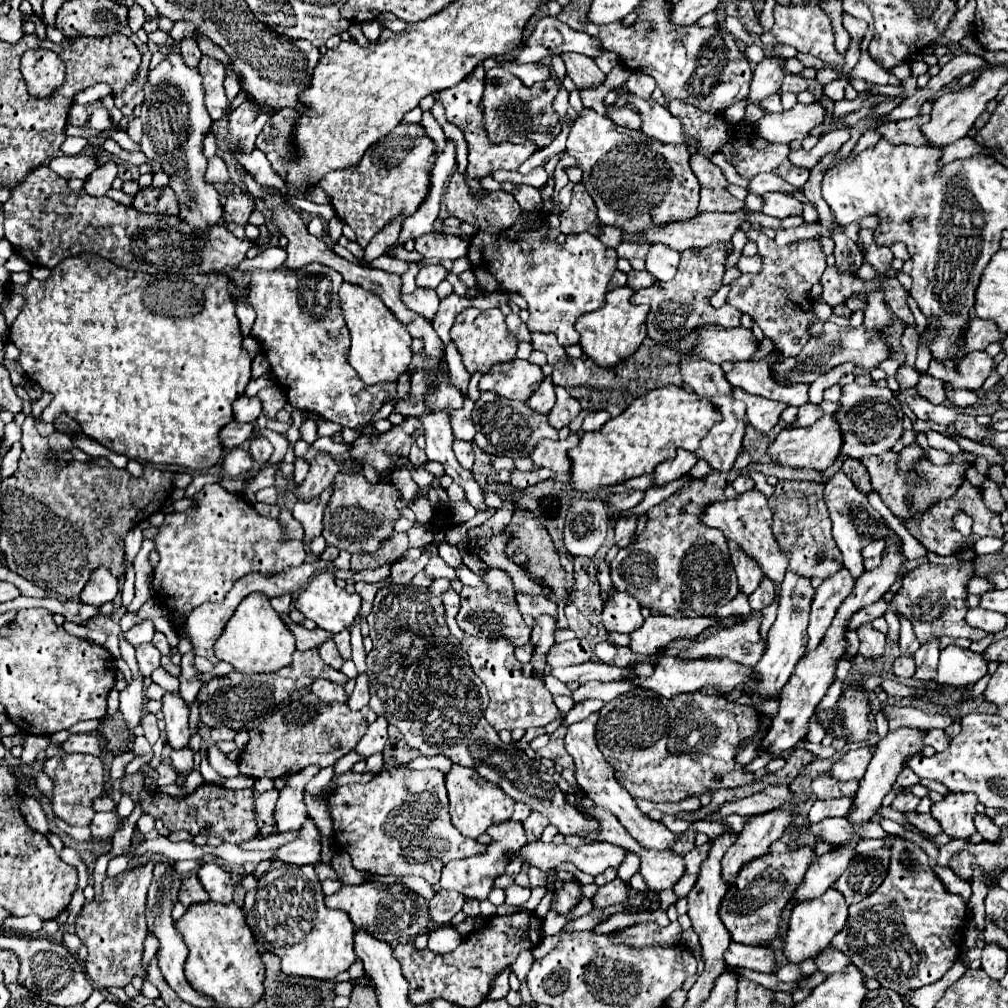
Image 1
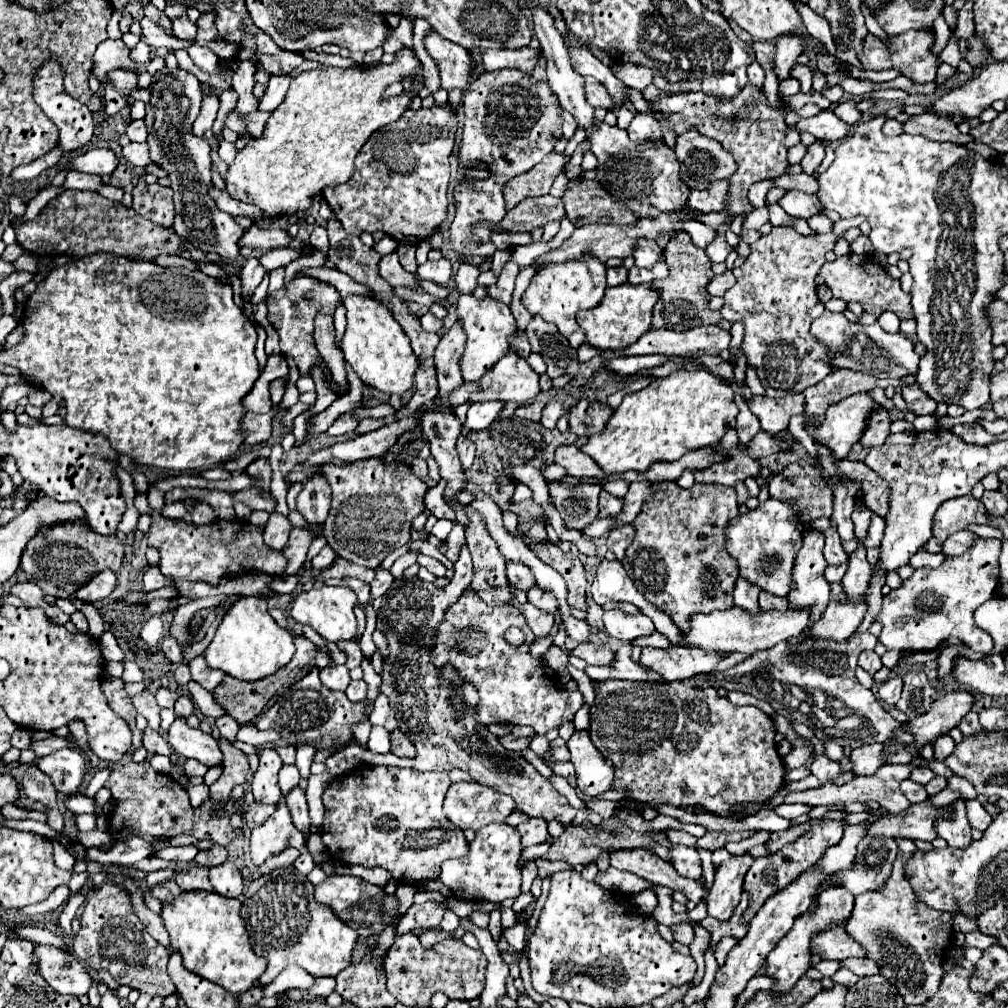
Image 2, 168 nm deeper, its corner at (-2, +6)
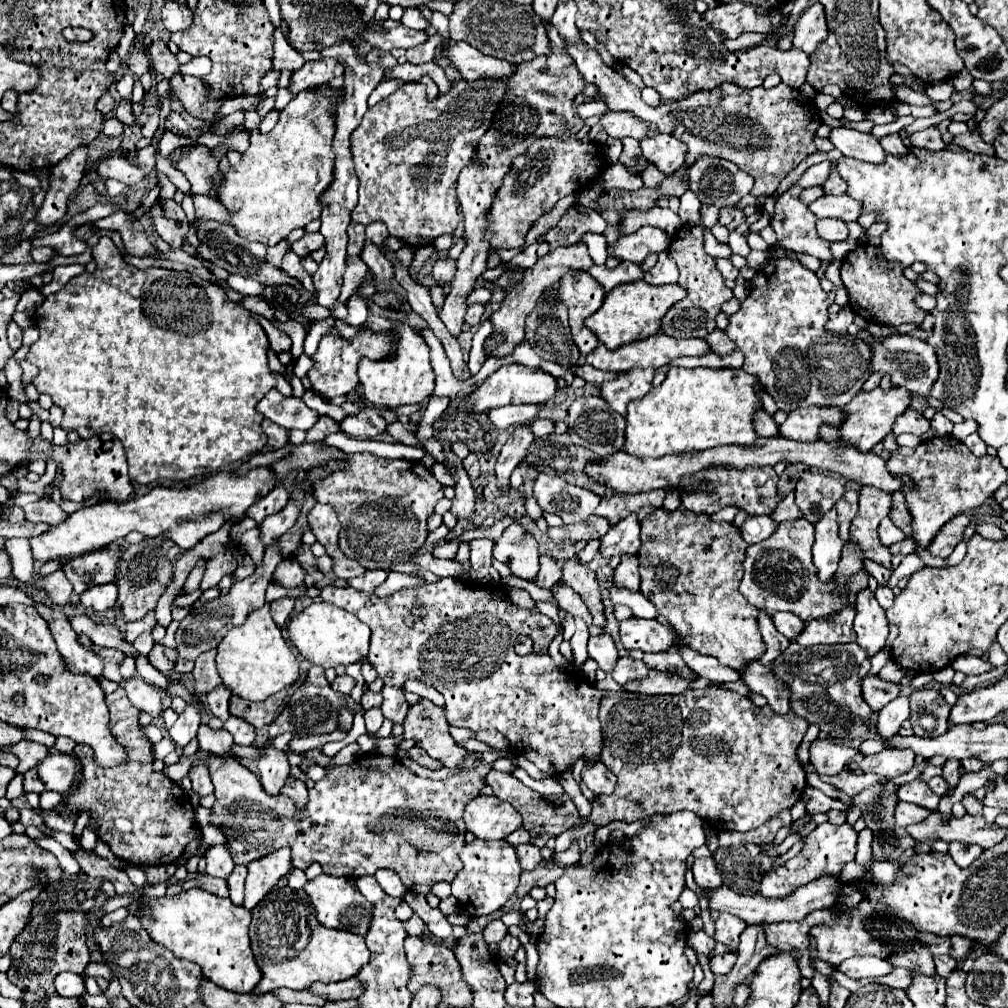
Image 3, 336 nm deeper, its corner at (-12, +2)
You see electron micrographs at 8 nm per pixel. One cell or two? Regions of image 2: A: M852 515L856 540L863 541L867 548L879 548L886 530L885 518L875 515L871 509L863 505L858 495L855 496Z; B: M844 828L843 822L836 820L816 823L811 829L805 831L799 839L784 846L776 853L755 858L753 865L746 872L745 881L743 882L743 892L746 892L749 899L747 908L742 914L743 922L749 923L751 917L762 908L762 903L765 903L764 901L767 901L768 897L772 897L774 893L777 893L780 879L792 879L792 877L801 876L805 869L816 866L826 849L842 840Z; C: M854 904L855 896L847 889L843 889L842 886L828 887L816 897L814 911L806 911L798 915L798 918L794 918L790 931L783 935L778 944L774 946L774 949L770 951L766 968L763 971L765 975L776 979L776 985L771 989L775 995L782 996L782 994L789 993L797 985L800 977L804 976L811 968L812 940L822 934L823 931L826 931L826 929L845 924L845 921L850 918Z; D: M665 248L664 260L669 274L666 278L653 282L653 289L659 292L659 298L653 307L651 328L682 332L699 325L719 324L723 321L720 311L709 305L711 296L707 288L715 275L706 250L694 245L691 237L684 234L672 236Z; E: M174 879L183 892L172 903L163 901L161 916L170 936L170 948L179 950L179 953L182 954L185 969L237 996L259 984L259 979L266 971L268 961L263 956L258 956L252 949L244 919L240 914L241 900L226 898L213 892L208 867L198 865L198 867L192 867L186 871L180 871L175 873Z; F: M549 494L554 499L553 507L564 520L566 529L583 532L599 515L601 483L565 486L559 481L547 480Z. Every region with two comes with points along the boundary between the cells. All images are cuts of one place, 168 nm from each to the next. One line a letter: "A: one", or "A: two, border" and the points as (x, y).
A: two, border (874, 514), (870, 518), (866, 530), (867, 533), (863, 540)
B: one
C: one
D: one
E: two, border (183, 892), (196, 889), (212, 892)
F: one

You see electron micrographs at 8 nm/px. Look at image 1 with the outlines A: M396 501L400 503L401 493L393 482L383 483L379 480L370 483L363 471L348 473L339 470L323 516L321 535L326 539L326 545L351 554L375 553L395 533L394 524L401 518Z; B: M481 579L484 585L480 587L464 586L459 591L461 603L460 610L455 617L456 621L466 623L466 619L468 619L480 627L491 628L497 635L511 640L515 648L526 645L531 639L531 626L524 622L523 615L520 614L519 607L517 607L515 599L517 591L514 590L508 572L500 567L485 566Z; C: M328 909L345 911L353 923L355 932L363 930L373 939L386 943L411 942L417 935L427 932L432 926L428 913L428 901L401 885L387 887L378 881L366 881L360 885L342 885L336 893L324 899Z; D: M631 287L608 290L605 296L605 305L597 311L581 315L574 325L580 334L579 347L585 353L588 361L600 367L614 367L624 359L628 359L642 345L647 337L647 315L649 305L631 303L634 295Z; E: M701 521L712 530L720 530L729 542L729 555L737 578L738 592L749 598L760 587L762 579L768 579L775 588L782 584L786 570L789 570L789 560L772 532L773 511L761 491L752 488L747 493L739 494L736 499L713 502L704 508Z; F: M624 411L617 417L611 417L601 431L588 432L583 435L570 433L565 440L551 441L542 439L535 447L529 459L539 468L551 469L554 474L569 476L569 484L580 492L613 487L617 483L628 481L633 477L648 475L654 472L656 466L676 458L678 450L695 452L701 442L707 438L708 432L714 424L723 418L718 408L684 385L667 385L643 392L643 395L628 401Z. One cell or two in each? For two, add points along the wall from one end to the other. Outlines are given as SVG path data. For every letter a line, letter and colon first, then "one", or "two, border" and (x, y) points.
A: one
B: one
C: one
D: one
E: two, border (729, 542), (734, 542), (756, 564), (765, 578)
F: two, border (581, 436), (578, 444), (567, 451), (570, 460), (569, 476)

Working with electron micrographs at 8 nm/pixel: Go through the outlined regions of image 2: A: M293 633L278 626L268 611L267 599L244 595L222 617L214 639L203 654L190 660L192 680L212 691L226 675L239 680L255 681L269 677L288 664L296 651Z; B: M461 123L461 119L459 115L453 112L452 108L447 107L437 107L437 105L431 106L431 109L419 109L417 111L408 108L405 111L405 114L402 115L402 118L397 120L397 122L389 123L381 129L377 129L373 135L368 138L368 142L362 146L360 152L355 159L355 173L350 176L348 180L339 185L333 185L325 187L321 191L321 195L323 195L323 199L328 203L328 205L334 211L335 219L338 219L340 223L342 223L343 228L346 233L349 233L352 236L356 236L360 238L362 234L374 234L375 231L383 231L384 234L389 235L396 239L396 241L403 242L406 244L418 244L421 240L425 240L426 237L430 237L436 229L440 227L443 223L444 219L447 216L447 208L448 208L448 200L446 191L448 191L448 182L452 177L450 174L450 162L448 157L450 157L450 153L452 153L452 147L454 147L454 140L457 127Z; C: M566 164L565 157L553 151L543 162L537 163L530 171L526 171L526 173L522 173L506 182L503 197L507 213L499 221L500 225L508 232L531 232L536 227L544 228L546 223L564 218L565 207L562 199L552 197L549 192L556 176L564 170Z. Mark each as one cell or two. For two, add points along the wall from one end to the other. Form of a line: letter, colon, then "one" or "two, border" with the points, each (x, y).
A: two, border (203, 654), (205, 661), (211, 667), (219, 668), (227, 674)
B: one
C: two, border (548, 194), (527, 197), (507, 210)

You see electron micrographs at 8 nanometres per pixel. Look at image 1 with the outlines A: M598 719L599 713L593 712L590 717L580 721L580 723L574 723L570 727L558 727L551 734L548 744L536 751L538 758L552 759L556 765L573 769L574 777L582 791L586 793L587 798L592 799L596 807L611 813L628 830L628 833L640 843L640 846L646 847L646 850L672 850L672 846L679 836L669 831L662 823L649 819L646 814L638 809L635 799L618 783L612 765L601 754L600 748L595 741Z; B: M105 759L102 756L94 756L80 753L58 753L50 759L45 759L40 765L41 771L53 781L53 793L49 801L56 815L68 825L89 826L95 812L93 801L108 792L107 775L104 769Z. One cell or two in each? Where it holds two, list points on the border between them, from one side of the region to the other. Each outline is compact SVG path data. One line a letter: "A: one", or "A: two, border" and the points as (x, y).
A: two, border (567, 727), (563, 736), (563, 746), (567, 755), (572, 760), (573, 768)
B: one

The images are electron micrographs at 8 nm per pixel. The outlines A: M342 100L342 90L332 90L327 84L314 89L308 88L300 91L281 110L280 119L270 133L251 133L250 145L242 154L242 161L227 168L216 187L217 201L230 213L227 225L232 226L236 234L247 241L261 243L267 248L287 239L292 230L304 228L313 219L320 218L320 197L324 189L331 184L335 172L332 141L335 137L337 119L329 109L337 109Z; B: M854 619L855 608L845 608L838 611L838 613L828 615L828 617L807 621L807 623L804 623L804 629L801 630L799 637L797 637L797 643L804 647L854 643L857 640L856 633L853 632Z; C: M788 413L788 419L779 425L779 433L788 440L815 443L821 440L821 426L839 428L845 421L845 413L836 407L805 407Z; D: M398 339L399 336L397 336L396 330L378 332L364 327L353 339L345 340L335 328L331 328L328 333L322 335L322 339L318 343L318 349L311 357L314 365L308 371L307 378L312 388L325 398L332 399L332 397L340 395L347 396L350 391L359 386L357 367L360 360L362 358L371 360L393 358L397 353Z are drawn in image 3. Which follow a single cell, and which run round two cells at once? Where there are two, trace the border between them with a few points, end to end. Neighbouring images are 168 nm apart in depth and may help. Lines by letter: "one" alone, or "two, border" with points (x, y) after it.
A: one
B: one
C: one
D: one

